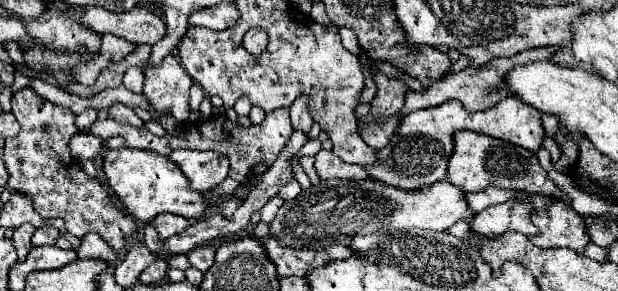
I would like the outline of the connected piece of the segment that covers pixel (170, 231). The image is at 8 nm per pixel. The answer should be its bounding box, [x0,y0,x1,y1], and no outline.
[150,213,190,241]

